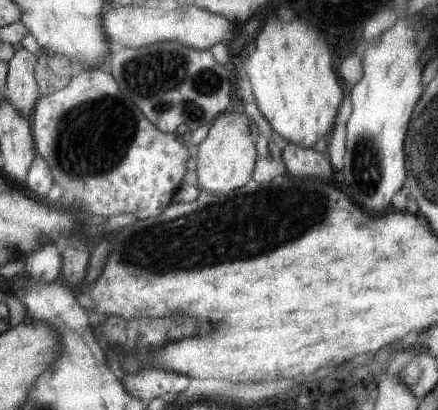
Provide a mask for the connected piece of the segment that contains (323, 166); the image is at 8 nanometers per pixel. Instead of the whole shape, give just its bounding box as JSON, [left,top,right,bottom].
[282,143,332,179]

